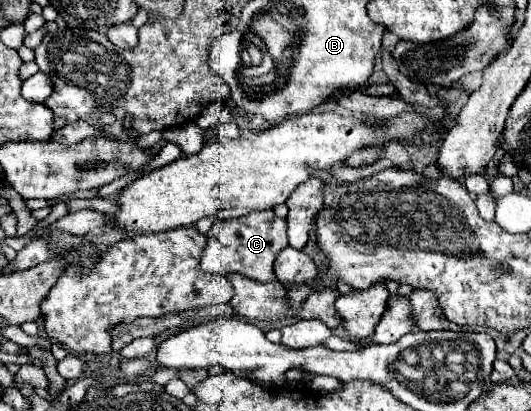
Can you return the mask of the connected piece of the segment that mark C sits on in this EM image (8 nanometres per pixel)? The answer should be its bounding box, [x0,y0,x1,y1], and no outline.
[201,210,287,282]

